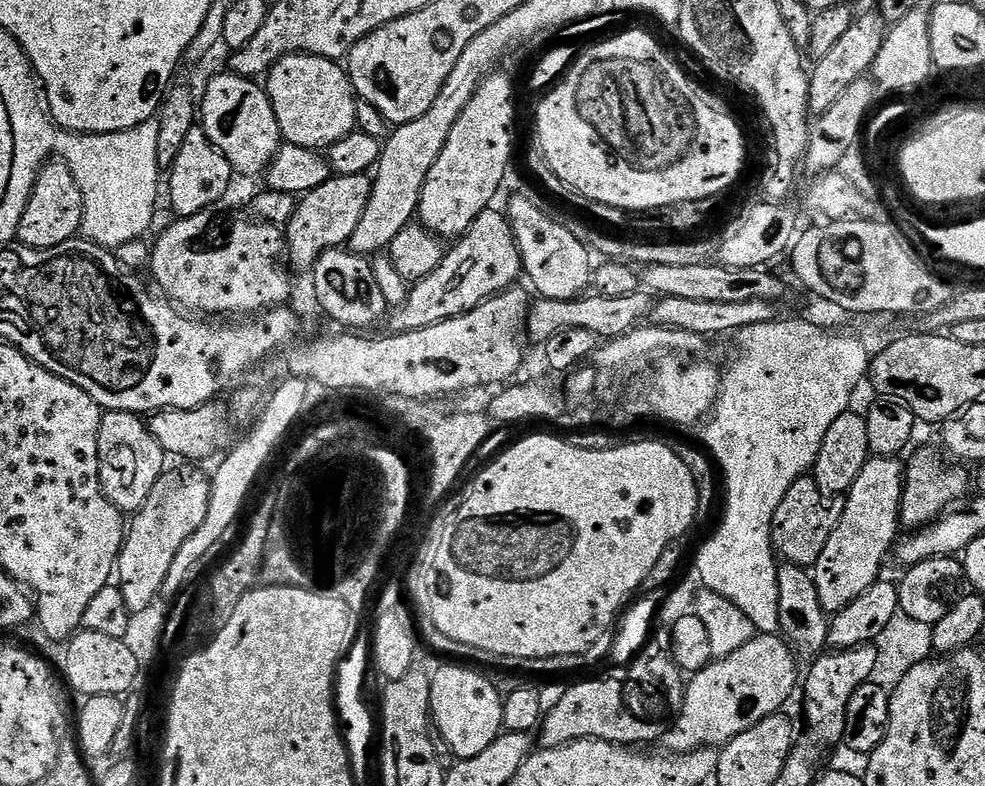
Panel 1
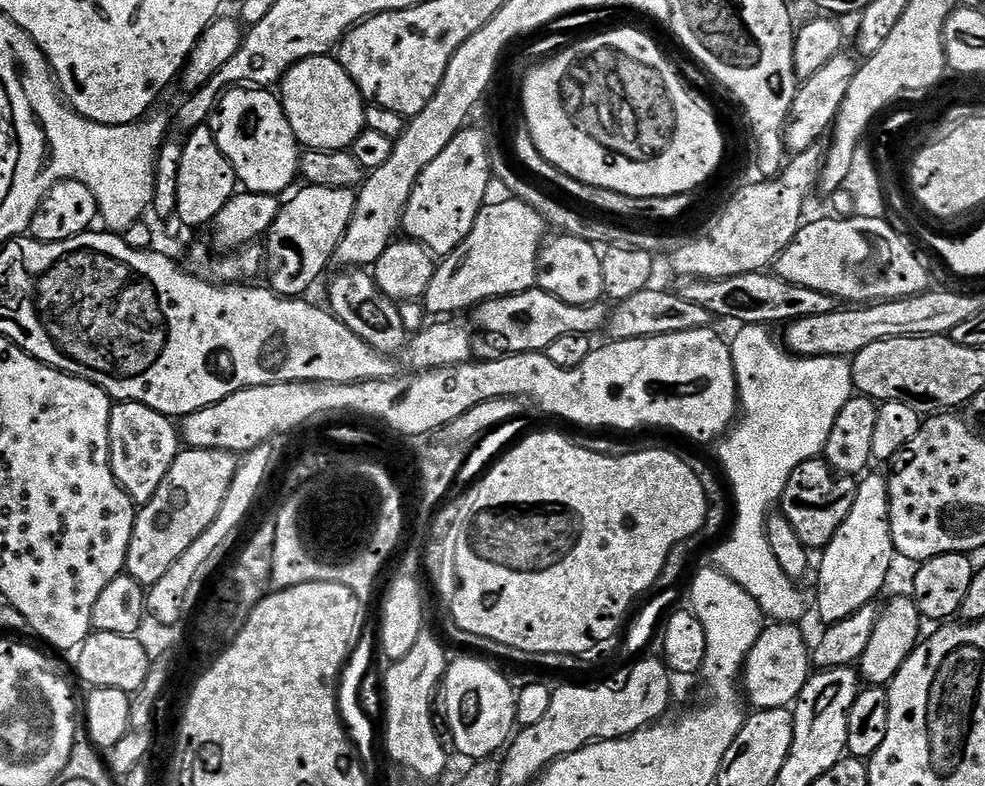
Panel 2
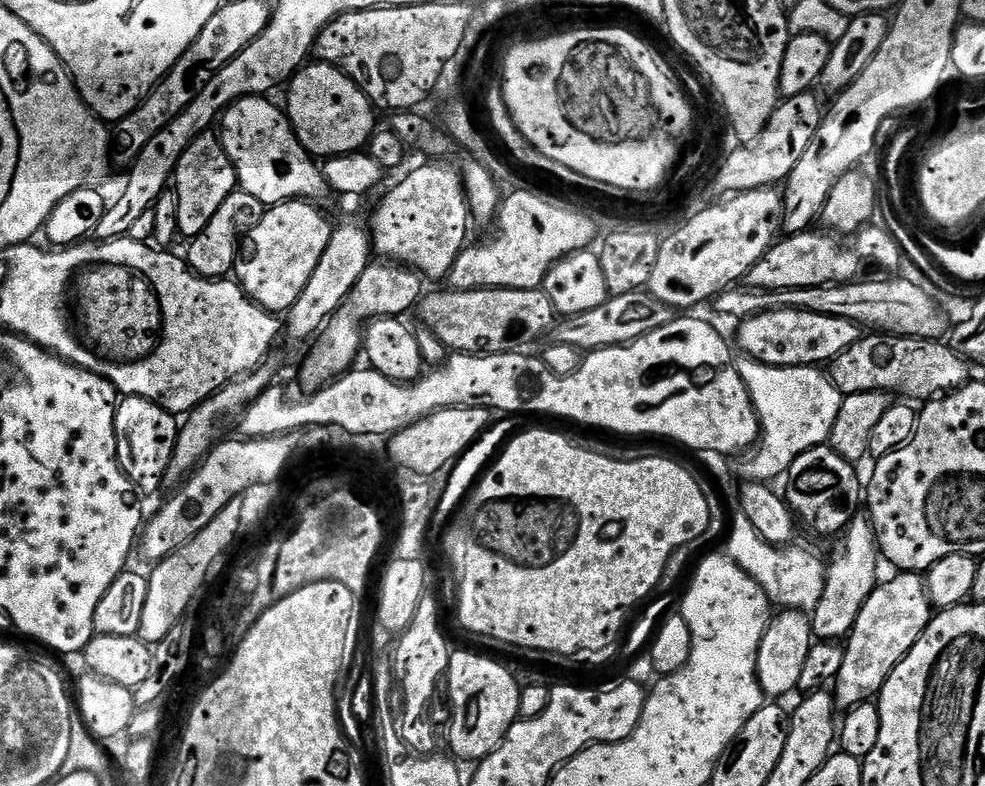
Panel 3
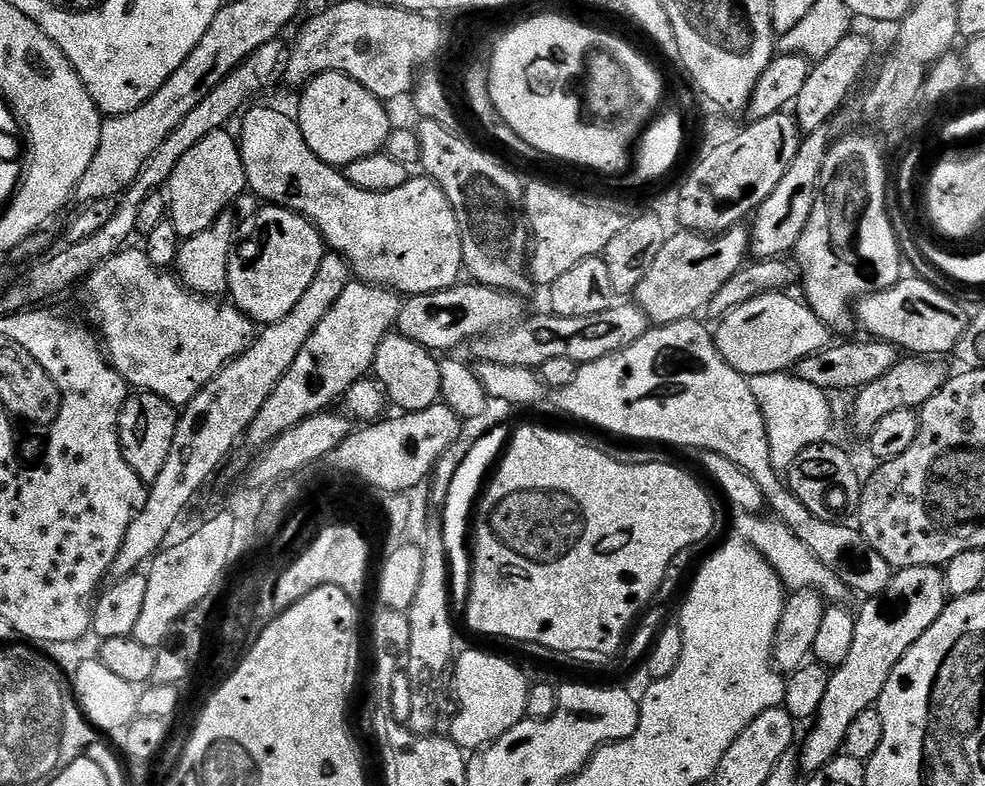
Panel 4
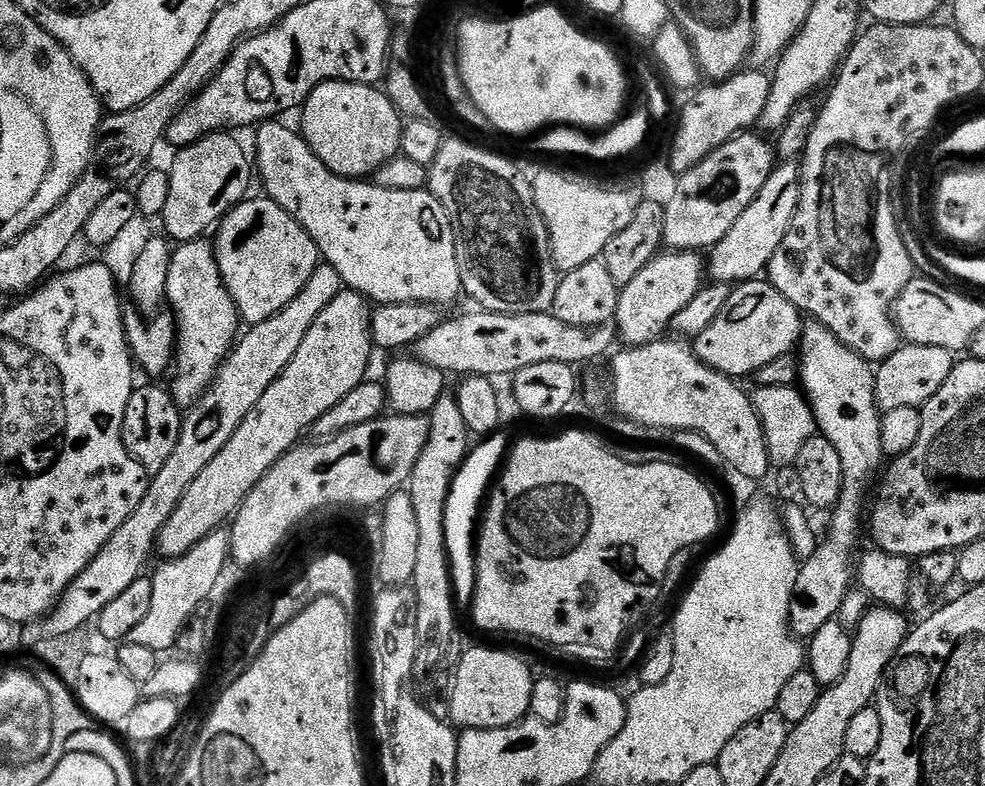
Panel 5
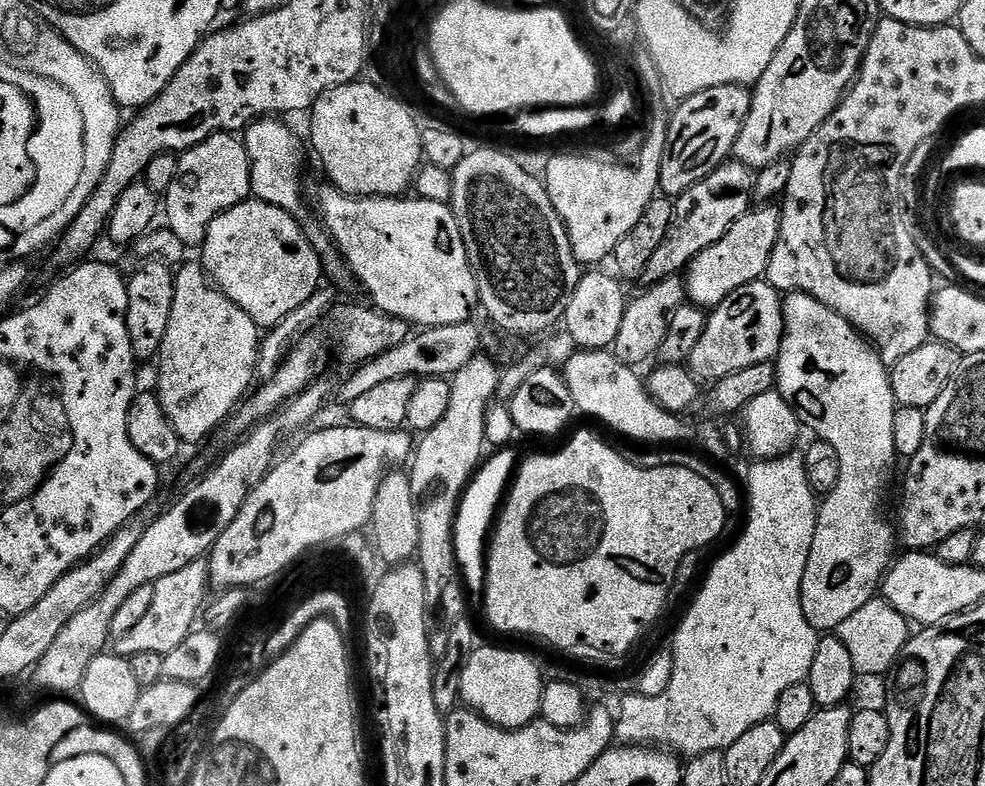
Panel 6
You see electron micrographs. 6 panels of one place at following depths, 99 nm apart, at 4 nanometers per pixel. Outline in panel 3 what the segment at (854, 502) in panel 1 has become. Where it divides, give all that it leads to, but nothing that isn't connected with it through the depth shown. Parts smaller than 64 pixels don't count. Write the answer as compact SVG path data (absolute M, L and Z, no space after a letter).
M864 518L853 520L844 538L844 549L837 554L836 561L826 568L822 602L818 602L810 614L813 637L820 642L840 642L851 633L866 598L870 598L878 583L876 563L881 563L882 557L876 547L876 532L871 523Z

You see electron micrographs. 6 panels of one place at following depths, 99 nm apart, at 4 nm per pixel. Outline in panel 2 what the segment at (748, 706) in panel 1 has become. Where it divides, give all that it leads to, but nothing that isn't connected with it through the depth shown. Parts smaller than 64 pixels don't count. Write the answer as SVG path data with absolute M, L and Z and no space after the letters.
M772 622L760 633L758 642L744 660L742 692L753 709L787 708L795 705L810 675L810 644L804 641L796 624Z

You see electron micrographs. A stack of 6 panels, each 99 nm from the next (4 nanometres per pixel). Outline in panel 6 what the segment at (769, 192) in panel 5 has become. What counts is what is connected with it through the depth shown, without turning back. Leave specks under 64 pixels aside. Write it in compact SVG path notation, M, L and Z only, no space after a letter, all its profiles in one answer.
M756 206L738 218L712 246L706 246L689 262L682 279L686 296L697 308L717 308L738 286L761 279L767 273L770 254L778 236L780 209L776 206Z

